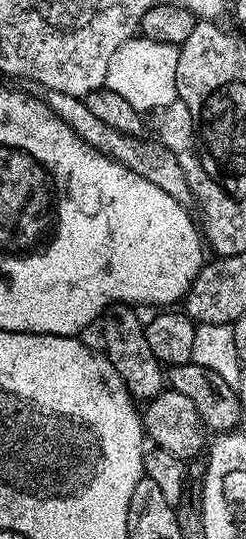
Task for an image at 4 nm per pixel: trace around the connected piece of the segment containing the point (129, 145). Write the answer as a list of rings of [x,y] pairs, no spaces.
[[[31,84],[29,92],[34,97],[41,97],[43,103],[53,110],[53,114],[64,120],[90,148],[98,148],[118,164],[123,164],[129,170],[141,174],[141,178],[149,178],[149,182],[161,186],[161,190],[165,190],[165,194],[173,197],[178,204],[186,205],[191,200],[191,191],[185,182],[181,162],[177,162],[177,158],[165,145],[158,142],[150,144],[147,138],[126,136],[123,132],[113,130],[113,126],[105,126],[101,118],[97,118],[89,111],[86,99],[73,94],[61,94],[61,90],[43,89],[40,84]]]

